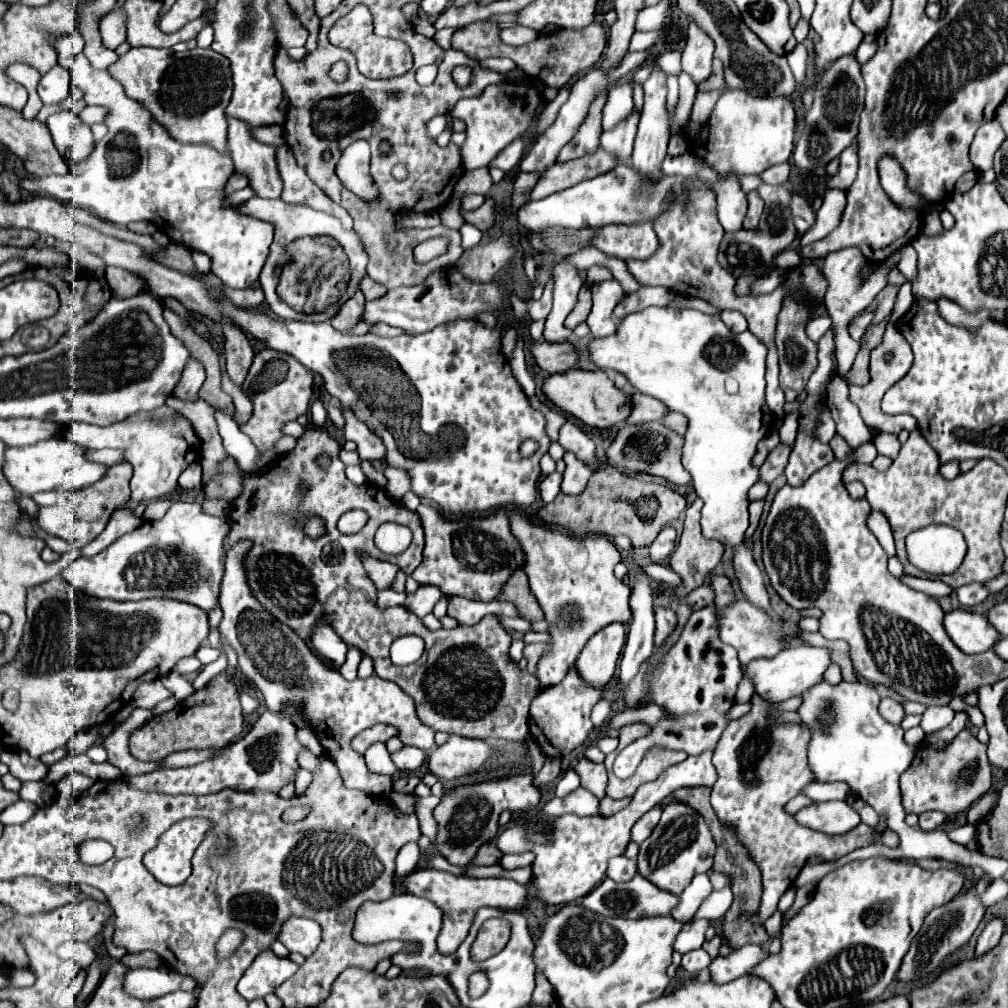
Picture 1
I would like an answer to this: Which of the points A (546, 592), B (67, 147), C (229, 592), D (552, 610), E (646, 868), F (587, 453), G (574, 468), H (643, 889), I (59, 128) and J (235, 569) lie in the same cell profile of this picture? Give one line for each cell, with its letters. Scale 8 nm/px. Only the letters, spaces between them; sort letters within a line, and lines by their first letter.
A D
B I
C J
E
F
G
H

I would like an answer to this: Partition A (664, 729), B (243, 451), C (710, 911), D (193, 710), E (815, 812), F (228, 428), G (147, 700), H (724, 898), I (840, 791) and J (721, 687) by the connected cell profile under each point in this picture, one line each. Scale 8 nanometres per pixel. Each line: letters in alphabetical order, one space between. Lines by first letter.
A J
B F
C H
D
E
G
I

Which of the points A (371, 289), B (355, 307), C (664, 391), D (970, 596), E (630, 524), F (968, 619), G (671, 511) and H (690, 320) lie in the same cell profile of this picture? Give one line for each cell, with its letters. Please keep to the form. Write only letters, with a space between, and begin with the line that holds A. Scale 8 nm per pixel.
A
B
C H
D
E G
F

